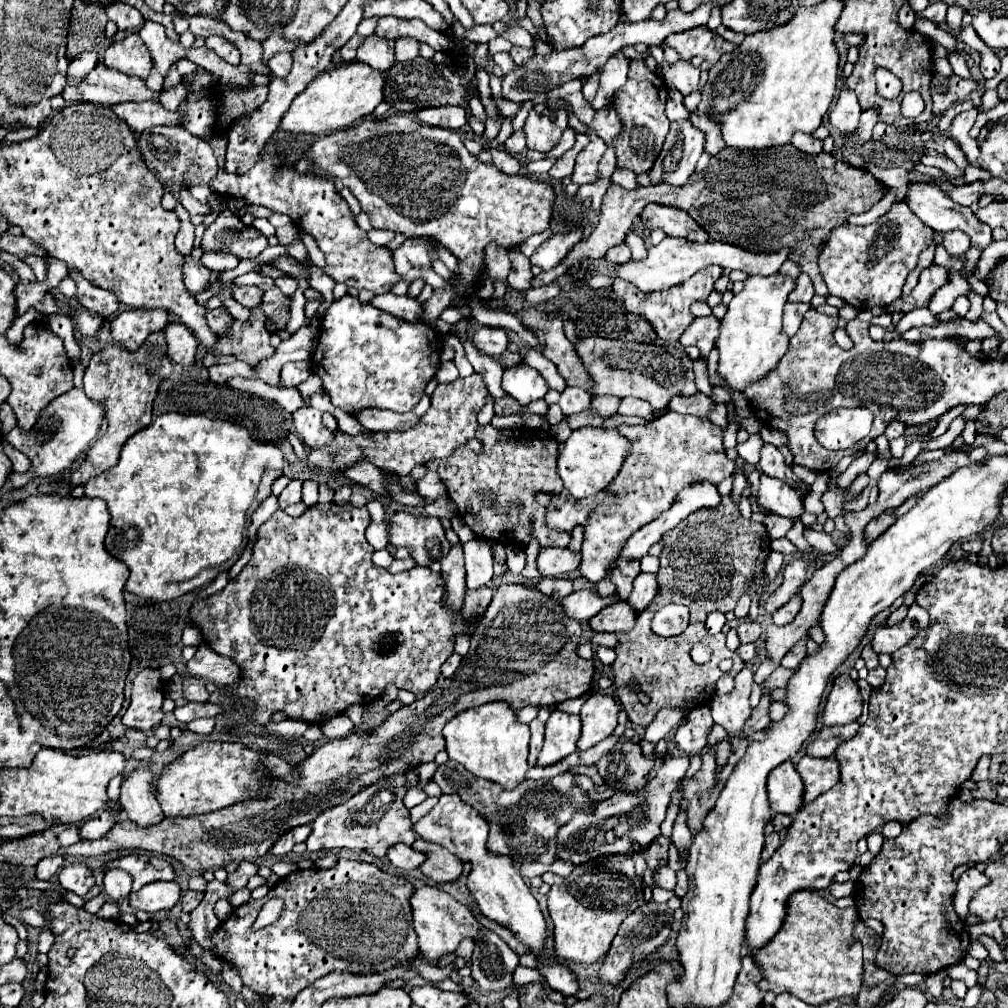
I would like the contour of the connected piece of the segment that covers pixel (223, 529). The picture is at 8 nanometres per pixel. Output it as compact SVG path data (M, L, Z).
M164 413L132 435L122 447L118 465L90 479L84 485L84 493L108 503L112 519L104 545L112 557L130 569L126 589L142 599L170 601L212 583L220 571L236 563L244 547L242 539L250 503L262 479L278 479L282 467L282 451L254 441L246 427L204 415Z

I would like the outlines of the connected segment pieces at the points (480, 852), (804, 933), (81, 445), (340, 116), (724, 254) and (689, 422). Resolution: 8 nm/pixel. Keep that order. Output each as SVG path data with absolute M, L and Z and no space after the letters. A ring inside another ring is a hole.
M442 795L436 803L436 807L424 815L418 823L414 823L414 831L430 843L438 843L446 847L452 855L456 855L462 863L470 863L472 871L468 875L468 891L480 905L480 911L484 917L496 921L498 925L504 925L514 931L514 935L530 947L530 953L540 953L544 947L546 937L546 923L540 913L538 901L530 893L530 887L524 883L522 875L516 871L511 857L504 857L498 853L492 853L486 847L488 841L488 821L480 817L480 813L462 803L458 795Z
M800 891L794 893L788 901L788 915L780 929L780 933L774 935L774 939L754 953L754 959L758 965L762 965L764 981L760 983L762 991L772 991L774 995L794 995L808 1005L824 1005L832 999L840 997L856 997L862 989L862 943L852 937L852 925L858 921L856 909L838 909L834 903L822 899L814 891Z
M74 387L68 393L56 397L48 409L44 409L32 429L32 433L28 437L24 437L18 427L12 429L6 435L6 441L10 445L14 445L18 451L26 453L32 461L32 471L24 473L24 475L10 475L10 481L14 483L14 487L22 487L26 485L30 479L34 477L46 477L46 475L54 475L60 473L62 469L70 467L74 463L74 459L92 443L92 439L98 435L100 425L104 421L104 405L100 405L98 401L92 401L84 389Z
M356 61L342 67L332 67L320 77L316 77L316 81L312 81L312 85L308 85L308 89L304 89L304 93L300 93L292 101L288 113L284 113L280 121L280 131L322 135L350 127L356 119L370 115L374 111L374 107L382 101L382 87L384 87L382 73L370 69L370 65Z
M664 237L662 243L648 249L646 259L640 259L640 261L630 259L622 265L614 265L614 271L616 271L616 277L632 283L640 291L660 291L660 289L670 289L670 287L686 281L696 271L700 271L702 267L712 265L712 263L722 265L724 269L740 269L748 275L772 275L786 261L786 255L788 255L788 249L782 249L780 253L772 253L772 255L756 255L756 253L750 253L736 245L722 243L722 241L710 241L710 243L700 245L700 243L690 243L686 239Z
M666 411L662 417L650 419L644 425L620 425L618 431L632 441L632 451L612 485L608 485L608 491L616 493L616 497L602 499L602 495L598 495L598 507L584 529L582 563L578 569L592 583L598 583L604 577L610 561L636 529L670 509L680 489L686 489L696 481L712 481L718 485L724 475L732 475L736 465L724 455L722 427L708 419Z

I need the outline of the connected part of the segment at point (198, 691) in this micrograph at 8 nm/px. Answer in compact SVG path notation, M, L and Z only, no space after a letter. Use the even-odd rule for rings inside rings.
M184 677L184 699L204 703L208 699L208 691L206 691L204 681L194 679L194 677Z

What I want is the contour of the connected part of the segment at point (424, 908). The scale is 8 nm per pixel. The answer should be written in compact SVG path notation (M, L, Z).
M430 885L416 889L416 893L412 895L412 921L418 933L420 955L424 957L426 963L438 963L438 959L446 955L454 955L462 939L466 937L476 939L480 937L482 931L482 923L474 917L474 913L466 905L456 901L446 891Z

